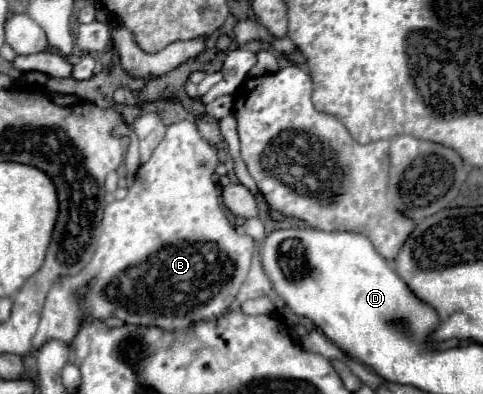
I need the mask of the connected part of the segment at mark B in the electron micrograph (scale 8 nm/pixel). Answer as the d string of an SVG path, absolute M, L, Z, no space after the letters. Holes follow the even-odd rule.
M183 120L167 126L165 138L155 148L153 156L139 168L135 184L129 188L129 194L123 200L115 200L105 208L97 250L93 254L93 260L81 270L83 274L79 272L75 276L61 276L51 286L37 336L33 338L33 350L37 350L37 344L43 344L51 338L65 340L65 344L69 344L77 332L79 322L85 318L85 312L97 316L97 320L117 316L125 322L133 322L131 318L135 318L139 324L147 324L147 316L153 314L183 318L185 312L189 314L195 308L215 300L227 284L239 290L251 268L255 240L247 234L237 234L223 212L221 192L211 178L215 168L219 166L217 152L219 148L201 136L193 120ZM89 280L95 282L87 296L83 300L75 298L81 282Z

